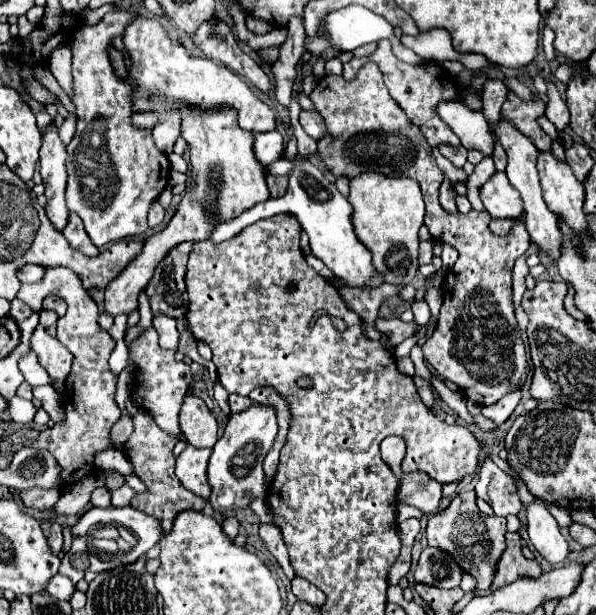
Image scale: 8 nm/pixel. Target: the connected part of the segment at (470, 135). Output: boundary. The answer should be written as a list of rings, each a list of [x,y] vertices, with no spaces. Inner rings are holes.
[[[459,86],[459,100],[439,104],[439,116],[459,136],[461,144],[471,150],[479,150],[483,156],[493,154],[493,136],[489,134],[487,120],[481,112],[473,112],[465,106],[465,88]]]

